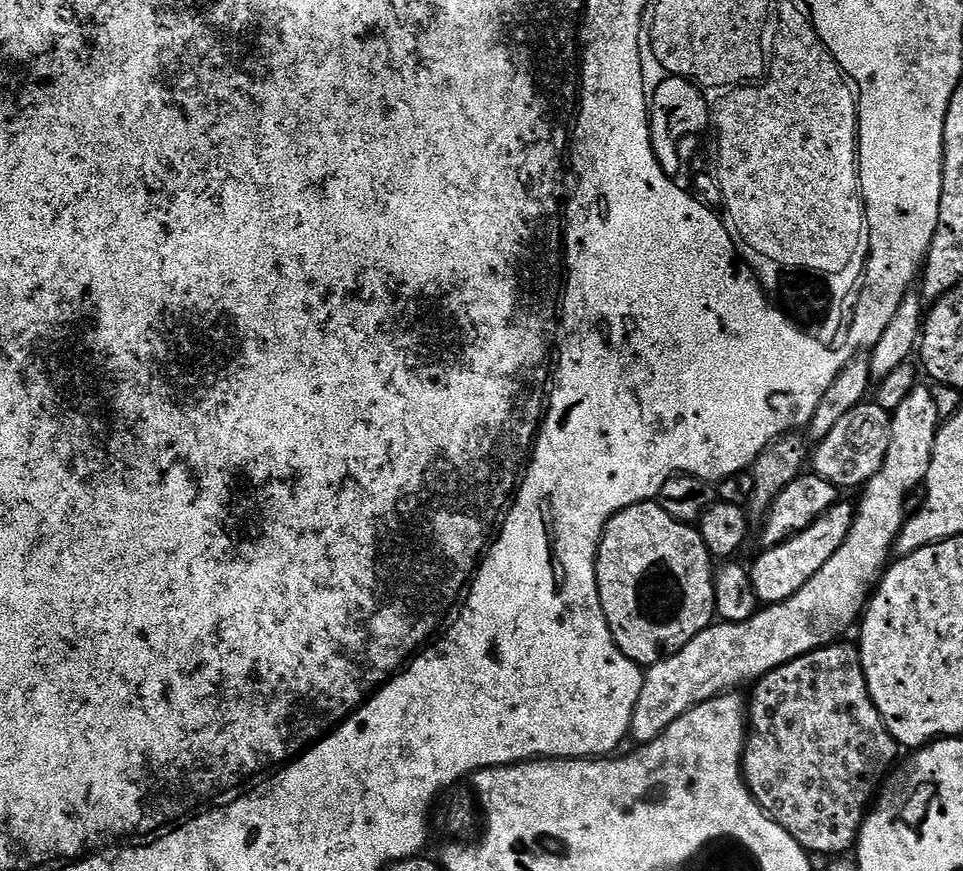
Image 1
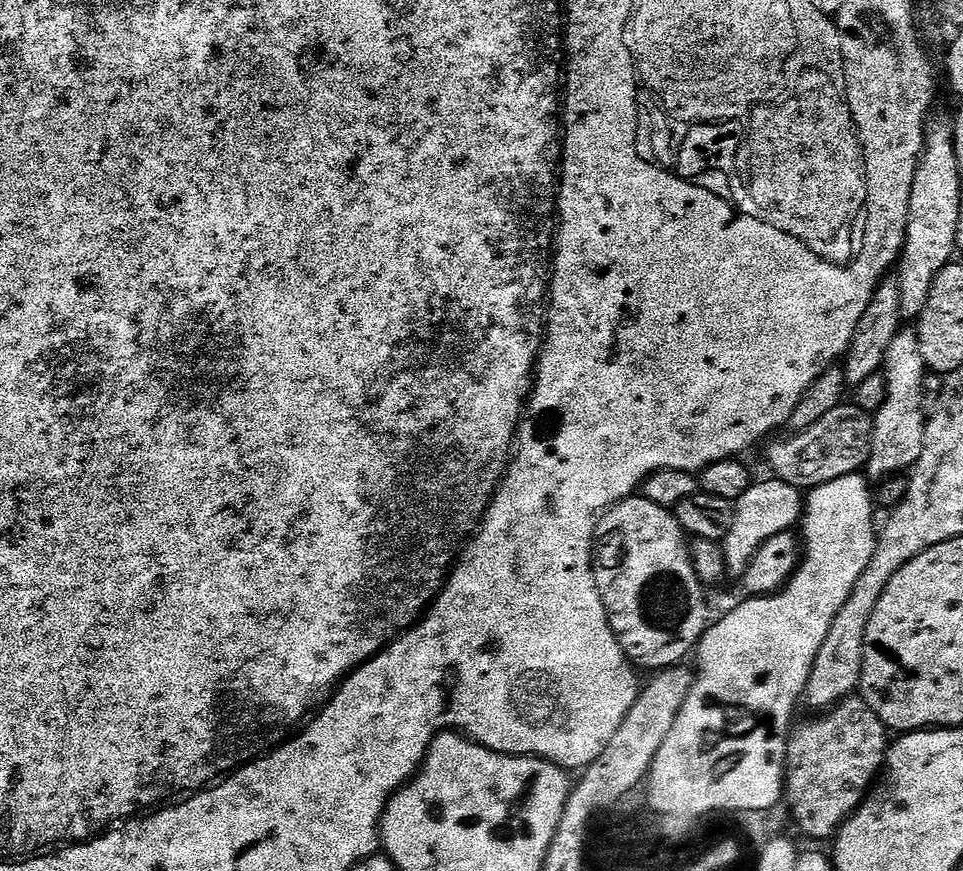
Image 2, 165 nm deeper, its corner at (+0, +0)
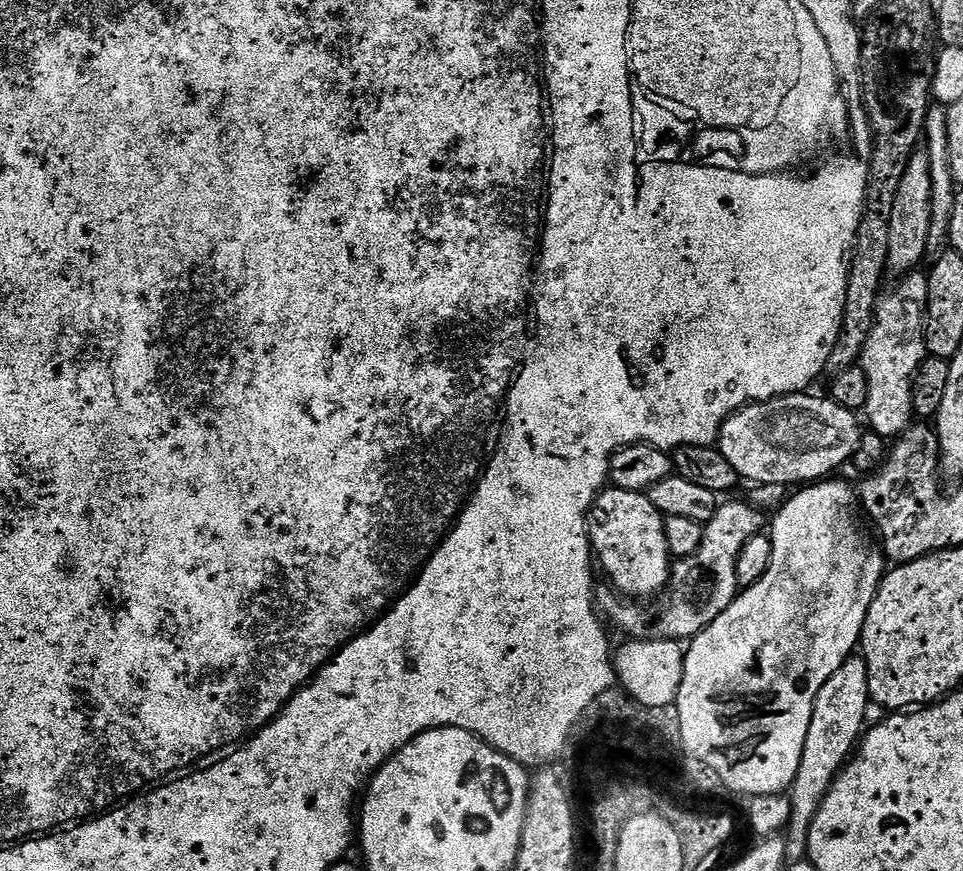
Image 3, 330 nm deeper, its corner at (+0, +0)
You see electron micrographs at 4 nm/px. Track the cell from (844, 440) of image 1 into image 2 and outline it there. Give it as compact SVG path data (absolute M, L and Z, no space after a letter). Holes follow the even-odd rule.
M844 402L840 407L830 410L824 418L820 418L808 429L797 432L788 441L773 439L768 448L768 464L772 467L771 475L778 480L785 480L790 486L801 490L811 490L820 484L830 482L834 478L849 476L852 472L860 472L867 465L872 455L872 426L874 420L869 413L857 408L855 403Z

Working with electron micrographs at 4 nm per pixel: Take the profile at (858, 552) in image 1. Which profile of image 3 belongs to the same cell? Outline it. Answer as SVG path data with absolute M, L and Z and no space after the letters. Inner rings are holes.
M917 270L895 283L876 302L873 326L858 361L868 379L863 415L868 415L868 424L878 435L887 438L900 436L913 423L912 377L928 356L928 343L924 341L928 277Z

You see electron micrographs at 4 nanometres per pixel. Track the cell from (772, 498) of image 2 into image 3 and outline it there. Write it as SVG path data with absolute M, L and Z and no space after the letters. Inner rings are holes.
M732 500L729 504L721 503L717 507L714 518L704 525L704 537L698 550L686 558L676 560L671 565L666 585L666 597L669 604L664 612L647 612L639 608L636 602L620 602L615 604L608 600L604 608L608 616L625 632L625 637L633 640L658 640L664 637L679 642L691 641L697 636L722 610L726 610L738 595L738 578L736 562L742 546L750 542L750 538L761 535L766 528L766 516L761 509L751 503L743 504L740 500Z

